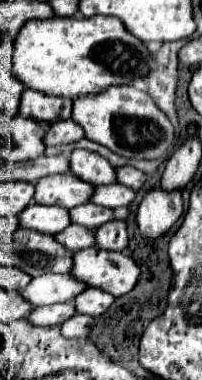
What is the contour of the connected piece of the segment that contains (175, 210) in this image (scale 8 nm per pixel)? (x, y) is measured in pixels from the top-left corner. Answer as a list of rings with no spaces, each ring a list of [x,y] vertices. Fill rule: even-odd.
[[[154,185],[138,205],[136,221],[144,237],[156,239],[170,231],[182,215],[180,191],[166,191],[162,185]]]

